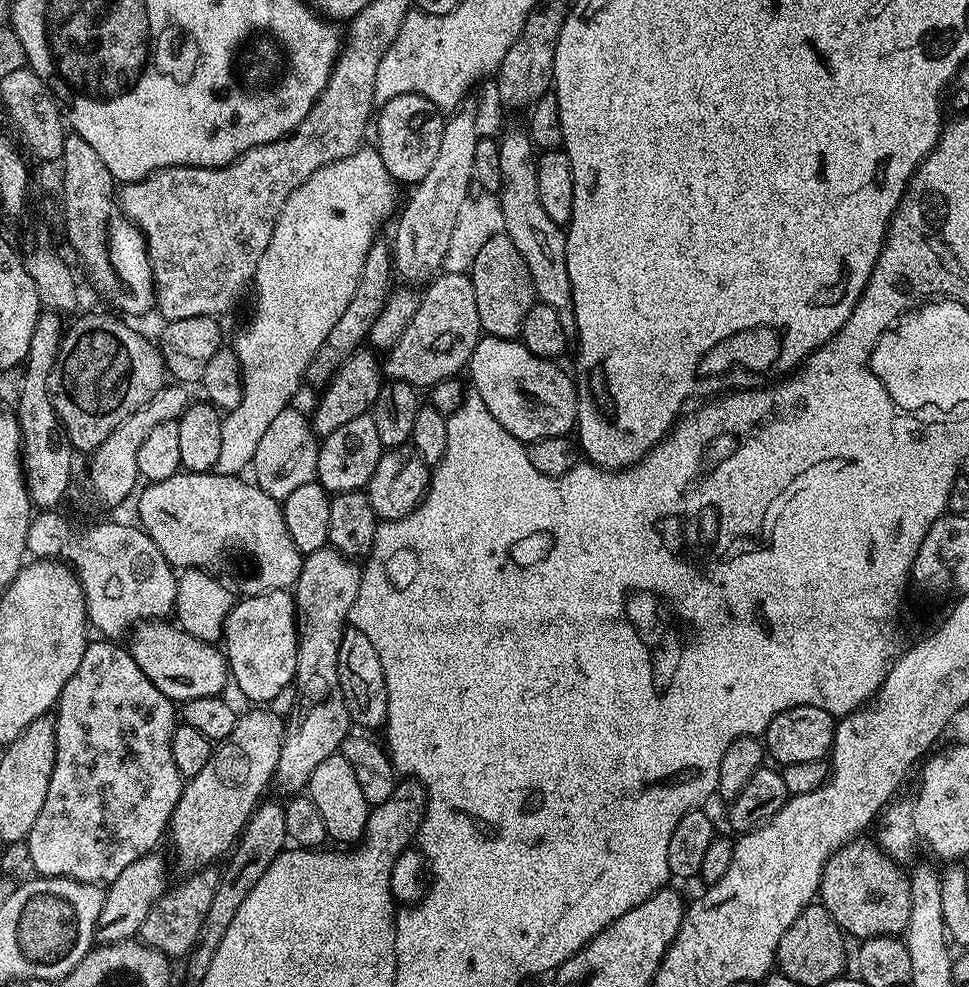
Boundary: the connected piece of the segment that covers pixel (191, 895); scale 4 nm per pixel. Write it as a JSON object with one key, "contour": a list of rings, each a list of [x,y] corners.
{"contour":[[[212,866],[185,875],[184,881],[176,889],[173,887],[165,891],[164,896],[158,898],[158,902],[154,902],[150,914],[146,914],[146,922],[142,922],[138,933],[139,939],[152,948],[157,948],[166,957],[187,957],[196,945],[196,939],[202,930],[202,918],[206,918],[206,910],[210,910],[210,902],[214,899],[219,877],[219,871]]]}

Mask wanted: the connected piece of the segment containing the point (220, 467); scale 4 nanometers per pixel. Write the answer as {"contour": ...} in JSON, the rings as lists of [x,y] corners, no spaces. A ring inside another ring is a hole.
{"contour":[[[362,146],[354,154],[338,162],[330,162],[310,174],[310,178],[306,178],[306,182],[302,182],[290,198],[286,198],[278,214],[274,234],[270,234],[270,246],[266,246],[266,254],[262,254],[258,262],[254,281],[256,313],[244,336],[238,337],[234,343],[244,375],[244,393],[240,405],[222,419],[222,447],[214,469],[218,474],[240,476],[243,468],[251,465],[258,442],[269,429],[271,419],[293,403],[292,395],[299,390],[300,383],[305,383],[310,362],[326,342],[330,330],[334,330],[338,318],[342,318],[342,310],[350,306],[350,298],[354,298],[366,254],[372,241],[377,239],[380,223],[392,211],[392,215],[397,211],[396,188],[397,181],[386,170],[375,147]]]}

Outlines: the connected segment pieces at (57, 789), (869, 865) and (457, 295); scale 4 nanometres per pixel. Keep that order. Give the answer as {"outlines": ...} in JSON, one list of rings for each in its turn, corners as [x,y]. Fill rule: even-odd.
{"outlines":[[[[96,638],[89,643],[88,649],[82,654],[82,662],[78,662],[78,670],[74,670],[74,678],[70,678],[70,682],[66,682],[66,686],[62,690],[59,701],[54,709],[54,719],[56,722],[56,757],[54,758],[54,770],[50,774],[50,790],[46,790],[46,802],[42,802],[42,810],[38,813],[38,818],[34,822],[34,826],[30,830],[26,845],[28,848],[29,865],[36,867],[35,870],[42,876],[65,876],[71,880],[80,880],[84,884],[107,885],[114,878],[118,878],[118,874],[122,874],[122,870],[126,870],[126,866],[130,866],[130,862],[138,862],[138,858],[142,858],[146,853],[153,851],[157,847],[156,843],[160,839],[165,839],[166,833],[169,831],[172,823],[172,815],[174,814],[174,806],[178,806],[178,798],[182,791],[182,777],[178,766],[174,766],[174,754],[172,753],[172,739],[174,738],[174,730],[178,723],[177,705],[170,699],[166,698],[166,694],[162,694],[162,690],[158,690],[158,686],[154,686],[154,682],[150,682],[150,678],[146,678],[146,674],[142,674],[142,670],[138,670],[138,662],[134,662],[131,651],[127,647],[119,648],[119,643],[113,642],[108,638]]],[[[856,838],[826,862],[820,879],[819,903],[834,918],[840,931],[857,941],[875,936],[899,937],[910,918],[910,879],[900,877],[901,865],[871,839]]],[[[441,271],[425,288],[428,289],[425,290],[424,296],[419,297],[420,305],[414,318],[410,318],[410,326],[406,326],[406,334],[398,338],[398,346],[387,352],[382,364],[385,377],[406,382],[417,390],[423,390],[424,387],[427,389],[443,380],[459,377],[461,375],[459,372],[463,373],[467,369],[468,360],[474,354],[474,346],[482,335],[478,318],[478,302],[474,302],[471,275]]]]}

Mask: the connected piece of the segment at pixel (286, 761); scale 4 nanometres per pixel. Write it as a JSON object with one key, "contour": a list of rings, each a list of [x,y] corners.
{"contour":[[[325,546],[307,553],[304,556],[304,564],[300,567],[300,573],[294,585],[294,599],[296,602],[296,679],[294,681],[294,692],[296,688],[296,713],[292,717],[287,717],[286,727],[284,730],[284,741],[282,742],[282,754],[280,761],[276,767],[276,774],[274,777],[275,787],[280,787],[282,791],[287,794],[296,794],[301,790],[307,789],[310,782],[310,774],[314,774],[314,770],[325,760],[331,756],[337,755],[342,746],[342,742],[350,734],[350,721],[348,719],[348,711],[346,710],[346,702],[342,698],[342,686],[338,682],[338,646],[342,642],[342,634],[350,620],[350,613],[354,606],[354,598],[358,598],[358,586],[360,585],[360,574],[362,568],[355,559],[344,556],[341,552],[337,552],[331,546]]]}

